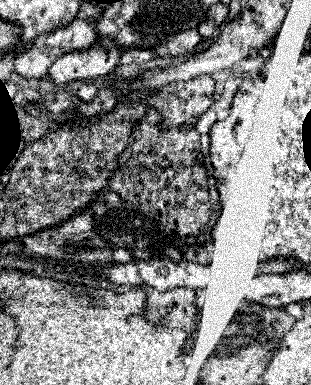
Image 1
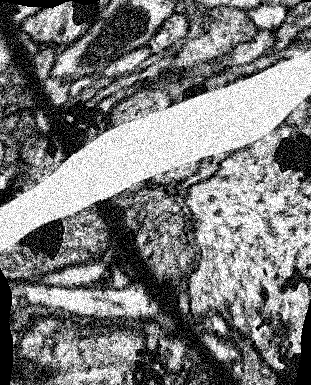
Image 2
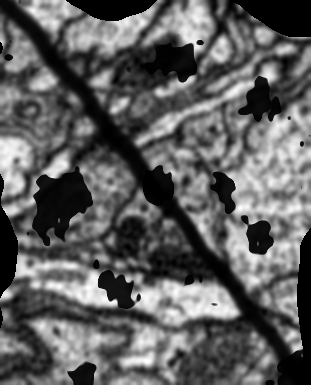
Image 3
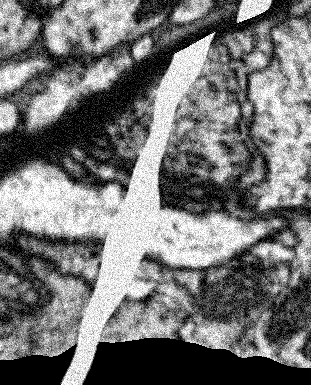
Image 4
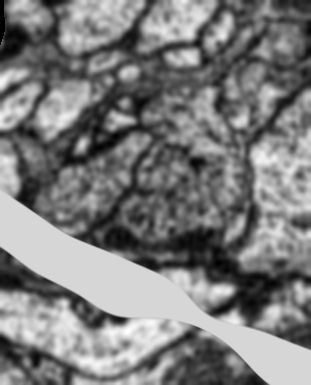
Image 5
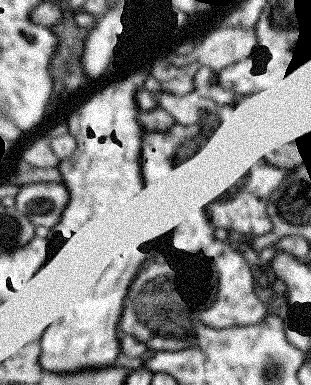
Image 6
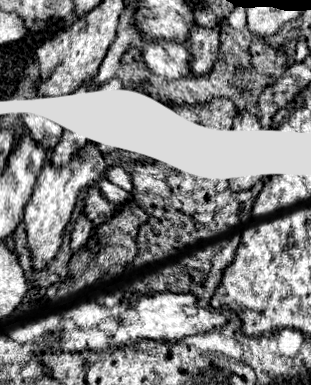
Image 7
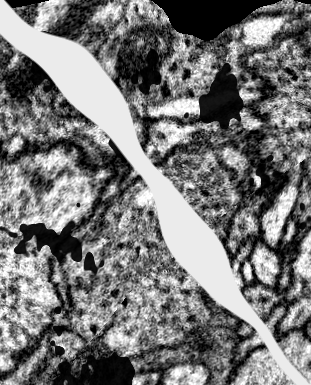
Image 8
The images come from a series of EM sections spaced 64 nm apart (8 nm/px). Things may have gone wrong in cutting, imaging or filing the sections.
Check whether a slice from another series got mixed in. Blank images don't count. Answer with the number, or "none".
6

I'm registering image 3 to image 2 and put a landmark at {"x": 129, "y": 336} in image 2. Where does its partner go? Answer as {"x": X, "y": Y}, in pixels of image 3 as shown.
{"x": 122, "y": 322}

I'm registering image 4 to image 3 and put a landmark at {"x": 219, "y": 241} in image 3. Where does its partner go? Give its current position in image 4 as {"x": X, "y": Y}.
{"x": 250, "y": 142}

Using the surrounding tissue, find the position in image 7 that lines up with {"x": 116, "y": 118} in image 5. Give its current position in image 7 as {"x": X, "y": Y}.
{"x": 107, "y": 189}

